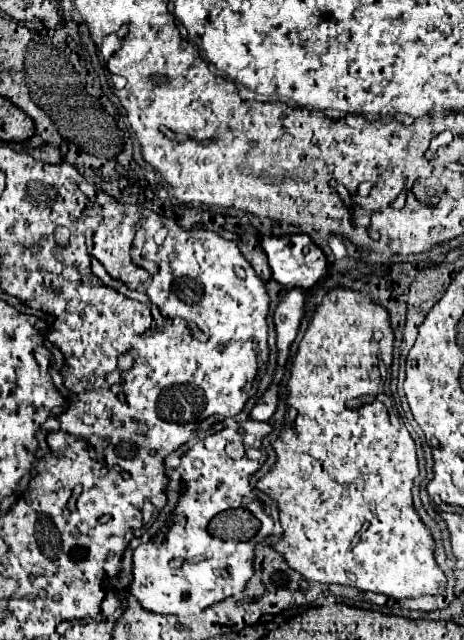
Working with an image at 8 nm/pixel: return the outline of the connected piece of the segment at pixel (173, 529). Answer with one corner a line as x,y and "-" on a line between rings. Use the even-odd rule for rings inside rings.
212,438
212,446
206,446
204,442
206,440
202,440
202,446
196,444
182,458
180,476
186,488
174,510
174,524
166,532
164,544
154,544
154,540
150,540
146,544
140,544
132,554
134,582
130,586
130,592
150,612
184,614
184,610
204,610
216,602
222,602
228,596
242,592
244,584
254,574
254,544
250,540
258,534
262,524
250,510
244,508
244,498
246,498
246,490
254,490
252,478
264,466
264,462
252,460
246,456
240,460
230,458
224,450
226,446
224,444
220,446
218,438
216,442
-
222,568
228,570
230,574
228,578
222,578
216,574
216,570
222,570

